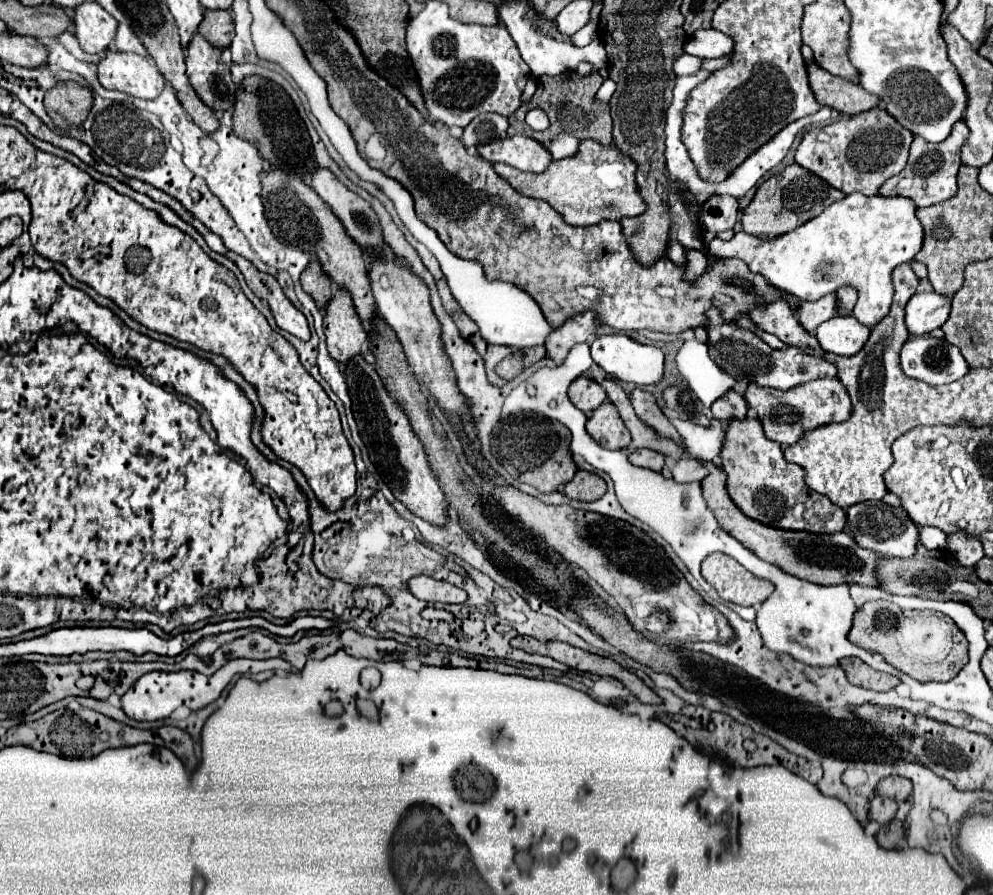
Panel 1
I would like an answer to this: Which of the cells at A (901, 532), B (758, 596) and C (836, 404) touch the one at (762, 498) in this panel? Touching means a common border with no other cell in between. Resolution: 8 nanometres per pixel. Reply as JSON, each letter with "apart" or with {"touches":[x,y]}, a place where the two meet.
{"A":{"touches":[845,519]},"B":"apart","C":{"touches":[766,436]}}

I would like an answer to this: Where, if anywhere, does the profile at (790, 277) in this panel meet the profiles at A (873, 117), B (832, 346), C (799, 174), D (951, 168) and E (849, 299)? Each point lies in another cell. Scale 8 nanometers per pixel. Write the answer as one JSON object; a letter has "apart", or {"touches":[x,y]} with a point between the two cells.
{"A":{"touches":[861,193]},"B":{"touches":[859,322]},"C":{"touches":[793,228]},"D":{"touches":[900,195]},"E":{"touches":[854,288]}}

